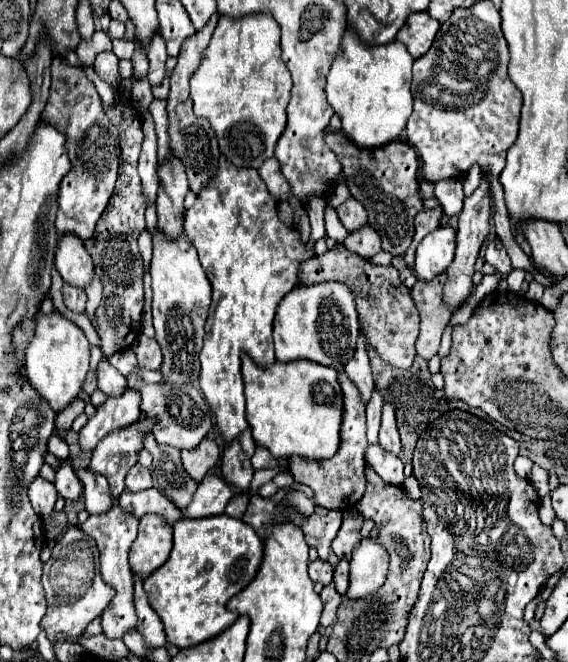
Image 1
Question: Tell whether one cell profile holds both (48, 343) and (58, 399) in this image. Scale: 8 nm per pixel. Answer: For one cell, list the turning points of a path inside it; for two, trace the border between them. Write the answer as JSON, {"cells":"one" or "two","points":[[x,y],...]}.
{"cells":"one","points":[[57,371]]}

